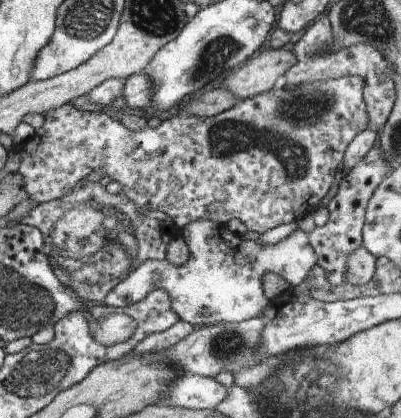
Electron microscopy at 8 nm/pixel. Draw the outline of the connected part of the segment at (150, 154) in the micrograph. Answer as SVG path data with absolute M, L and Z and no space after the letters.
M348 75L339 79L316 80L316 82L308 82L308 84L300 84L296 87L273 88L266 93L260 93L253 97L241 99L238 104L234 104L232 108L211 117L190 116L173 113L173 118L162 121L156 127L145 127L144 130L132 131L122 125L120 121L113 120L103 112L84 111L78 114L78 110L72 106L72 103L60 106L56 110L46 112L44 114L44 124L42 128L34 131L34 134L27 138L18 149L22 156L22 163L18 168L19 173L25 181L25 193L27 197L41 202L56 200L64 194L68 194L72 188L75 188L80 180L83 180L94 170L104 170L104 175L110 176L113 181L119 182L124 188L122 193L132 200L140 212L162 211L171 216L172 222L175 222L180 230L186 227L188 223L194 220L212 220L218 224L230 225L233 220L241 220L246 224L247 230L254 230L258 234L263 234L266 230L280 226L280 224L288 224L294 222L294 218L298 221L298 216L302 216L302 212L314 212L318 209L320 200L326 196L326 192L330 190L334 176L330 176L330 172L336 172L338 166L342 164L342 156L344 150L350 146L355 136L364 131L368 127L369 114L367 113L367 103L365 97L366 81L363 77L356 75Z

